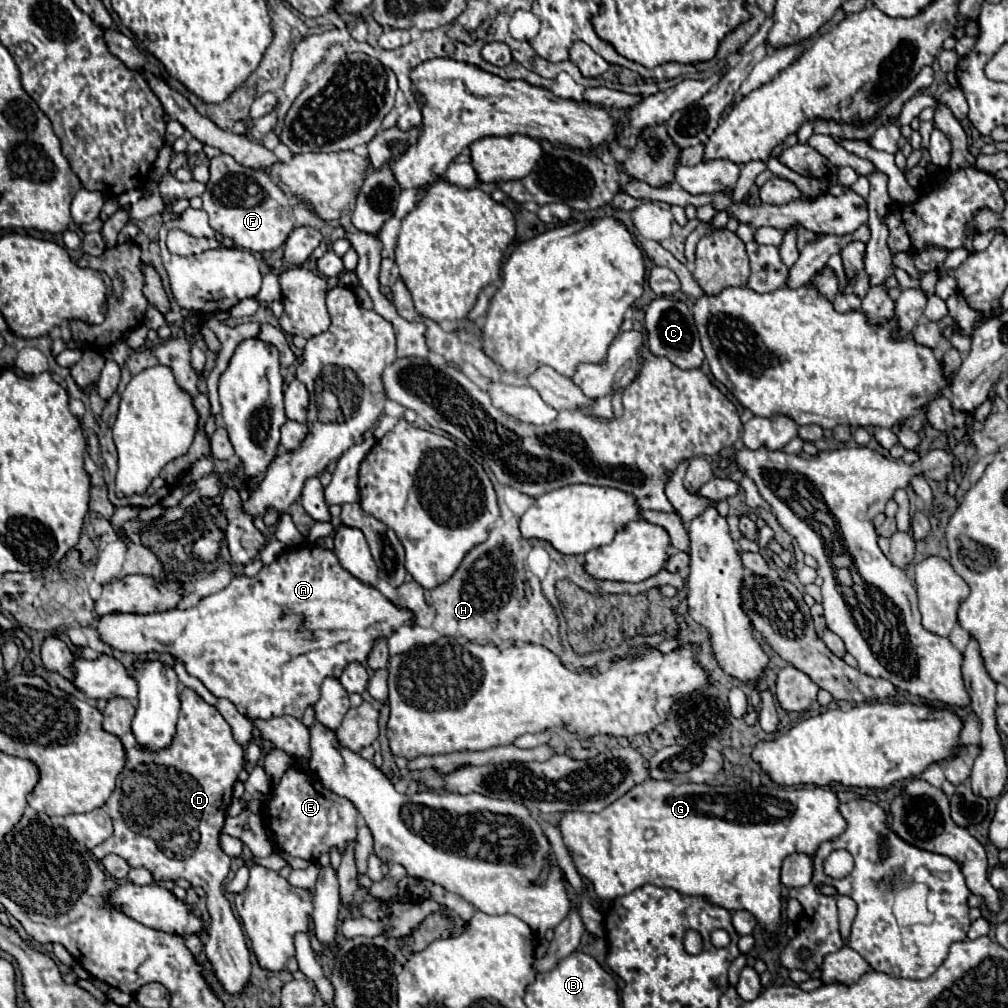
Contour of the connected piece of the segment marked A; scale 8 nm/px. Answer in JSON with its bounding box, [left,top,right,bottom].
[97,543,413,719]

